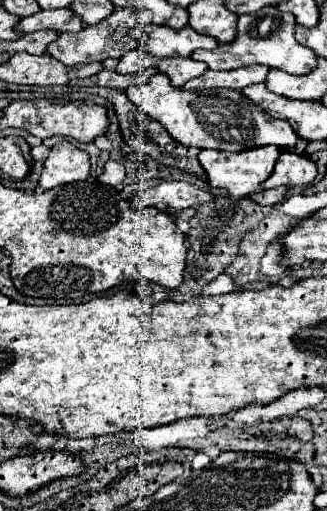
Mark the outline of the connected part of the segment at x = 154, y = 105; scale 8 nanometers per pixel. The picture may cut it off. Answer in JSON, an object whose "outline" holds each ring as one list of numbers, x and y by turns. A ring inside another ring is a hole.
{"outline":[[154,74,146,84,142,86,132,86,126,90,126,96,138,106,142,112,158,120,174,140,178,140,184,146,196,146,196,148,208,148,208,150,222,150,222,152,244,152,250,148,258,146,278,146,278,148,292,148,298,142,298,134,292,130,292,126,286,120,276,120,268,112,256,108,256,106,246,106,246,114,240,114,240,108,236,104,226,104,220,106,214,112,208,112,204,104,194,102,194,96,178,86,170,84,170,78,166,74],[224,112,226,118,210,118,208,114]]}

